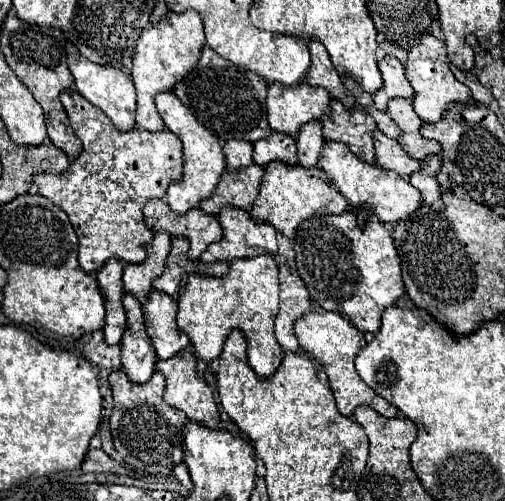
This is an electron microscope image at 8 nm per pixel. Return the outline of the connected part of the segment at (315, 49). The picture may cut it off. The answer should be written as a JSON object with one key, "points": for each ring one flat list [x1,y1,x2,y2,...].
{"points":[[310,40,308,48,310,48,310,54,312,54,312,66,308,70,306,82,310,86,314,86,314,88,318,88,318,86,320,88,326,88,334,100,338,100,340,104,344,104,344,108,350,110,356,104,356,100,344,88,338,72,334,70,334,66,330,62,330,56,328,56,326,48,318,40]]}

